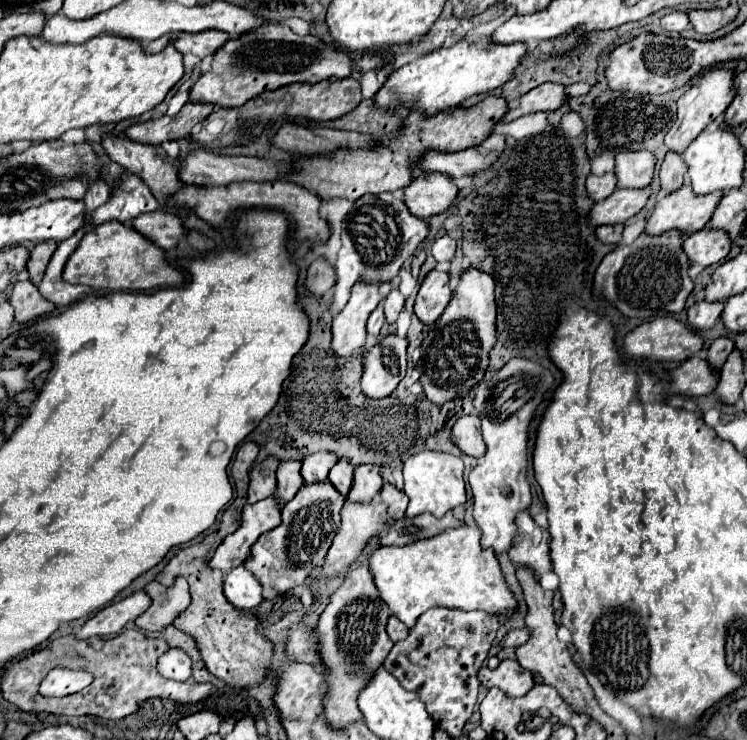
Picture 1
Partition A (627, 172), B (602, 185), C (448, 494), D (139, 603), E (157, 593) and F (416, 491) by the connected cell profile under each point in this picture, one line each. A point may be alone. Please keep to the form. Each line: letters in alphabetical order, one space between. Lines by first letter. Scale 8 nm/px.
A
B
C F
D
E

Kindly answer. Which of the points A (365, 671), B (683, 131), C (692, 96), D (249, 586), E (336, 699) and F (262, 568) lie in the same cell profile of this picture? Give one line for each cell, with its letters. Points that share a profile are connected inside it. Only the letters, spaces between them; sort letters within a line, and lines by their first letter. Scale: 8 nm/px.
A E
B C
D
F

